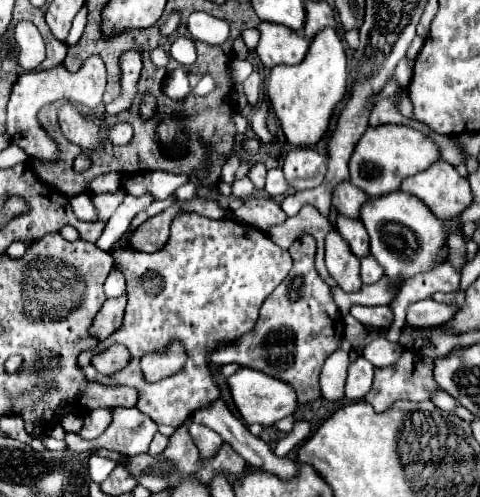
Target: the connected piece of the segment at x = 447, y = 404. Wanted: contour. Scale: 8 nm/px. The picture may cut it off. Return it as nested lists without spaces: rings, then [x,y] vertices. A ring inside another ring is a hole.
[[[439,392],[439,394],[435,394],[431,400],[433,400],[433,404],[435,404],[435,406],[439,406],[441,410],[445,410],[445,412],[455,412],[457,400],[455,400],[455,398],[451,398],[447,392]]]

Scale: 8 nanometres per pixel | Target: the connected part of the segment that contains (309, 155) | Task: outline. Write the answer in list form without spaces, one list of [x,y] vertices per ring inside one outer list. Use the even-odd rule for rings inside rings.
[[[297,148],[289,152],[285,158],[285,178],[295,190],[307,190],[315,188],[323,182],[325,172],[327,172],[327,152],[317,152],[311,148]]]

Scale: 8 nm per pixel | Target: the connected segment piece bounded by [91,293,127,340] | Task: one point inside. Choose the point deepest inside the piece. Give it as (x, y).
(109, 318)

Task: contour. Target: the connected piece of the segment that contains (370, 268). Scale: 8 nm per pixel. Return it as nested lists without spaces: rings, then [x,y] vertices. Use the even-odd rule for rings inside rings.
[[[371,254],[365,260],[361,260],[363,284],[375,284],[381,276],[383,276],[383,268],[377,264],[377,260]]]

